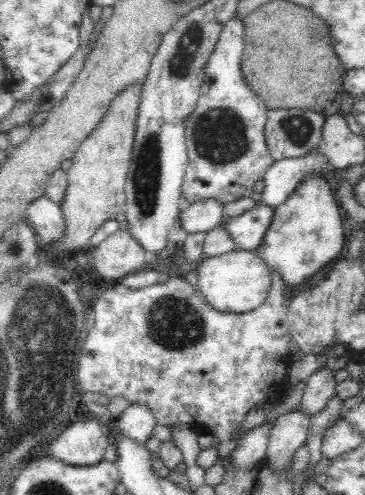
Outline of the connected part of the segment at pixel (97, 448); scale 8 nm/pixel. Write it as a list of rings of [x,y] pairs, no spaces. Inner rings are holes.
[[[91,417],[66,426],[44,452],[64,463],[91,466],[103,458],[111,443],[108,432]]]

